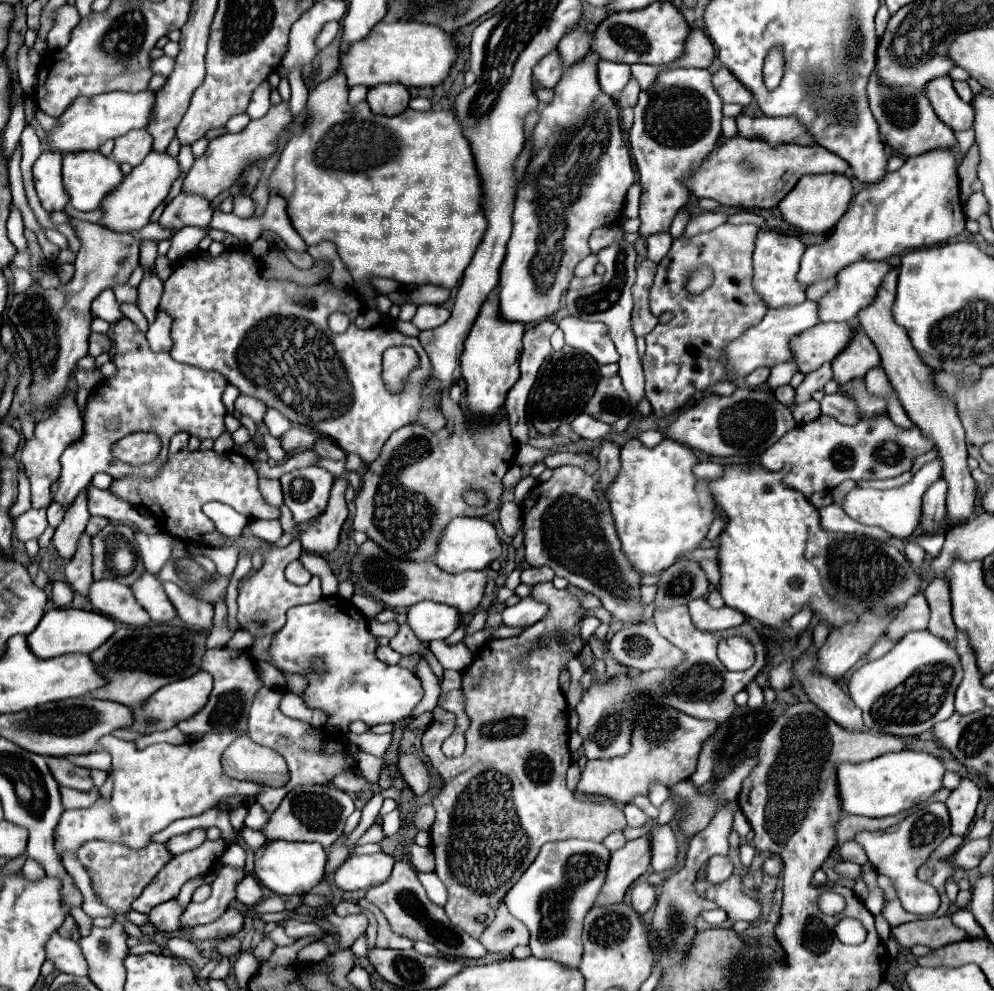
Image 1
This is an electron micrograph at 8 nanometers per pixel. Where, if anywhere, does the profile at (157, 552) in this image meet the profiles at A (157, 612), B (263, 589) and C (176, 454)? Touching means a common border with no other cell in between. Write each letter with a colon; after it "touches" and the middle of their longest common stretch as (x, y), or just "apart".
A: touches (150, 572)
B: apart
C: touches (168, 534)

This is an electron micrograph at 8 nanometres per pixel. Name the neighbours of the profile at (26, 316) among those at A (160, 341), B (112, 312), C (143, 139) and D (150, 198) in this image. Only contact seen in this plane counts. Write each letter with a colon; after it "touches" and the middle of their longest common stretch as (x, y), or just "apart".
A: apart
B: touches (95, 297)
C: apart
D: touches (113, 229)

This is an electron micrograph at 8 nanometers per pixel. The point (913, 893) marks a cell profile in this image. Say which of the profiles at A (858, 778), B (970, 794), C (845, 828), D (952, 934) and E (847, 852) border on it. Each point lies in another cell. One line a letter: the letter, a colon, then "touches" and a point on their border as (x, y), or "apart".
A: touches (920, 805)
B: touches (949, 817)
C: touches (876, 830)
D: touches (926, 915)
E: touches (862, 848)

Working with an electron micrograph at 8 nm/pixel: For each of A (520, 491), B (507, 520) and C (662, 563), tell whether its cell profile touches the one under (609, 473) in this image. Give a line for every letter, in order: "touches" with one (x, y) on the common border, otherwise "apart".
A: touches (527, 493)
B: touches (521, 517)
C: touches (613, 517)

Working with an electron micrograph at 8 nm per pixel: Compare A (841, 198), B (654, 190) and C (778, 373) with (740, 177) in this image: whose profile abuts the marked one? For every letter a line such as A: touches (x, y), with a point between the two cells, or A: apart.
A: touches (806, 175)
B: touches (699, 166)
C: apart

